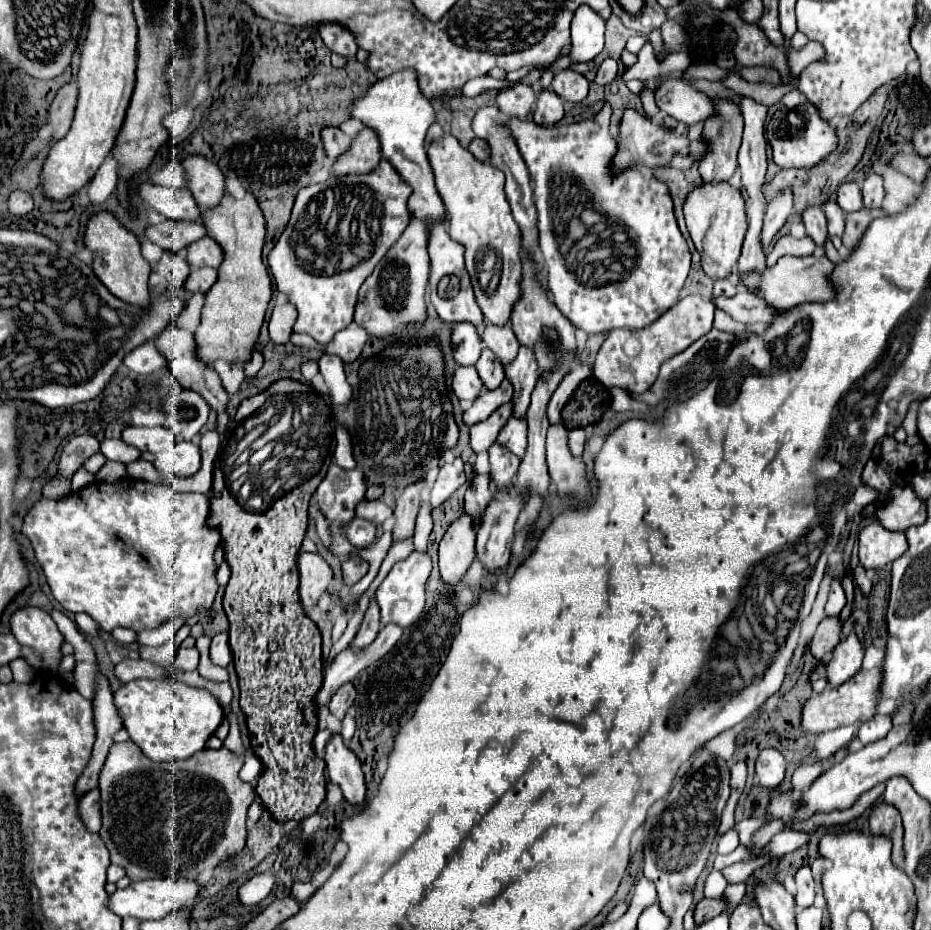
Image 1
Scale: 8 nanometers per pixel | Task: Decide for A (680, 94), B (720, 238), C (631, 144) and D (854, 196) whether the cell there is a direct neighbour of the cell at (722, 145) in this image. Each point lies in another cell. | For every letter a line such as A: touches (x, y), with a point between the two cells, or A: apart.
A: touches (714, 114)
B: touches (716, 181)
C: touches (704, 149)
D: apart

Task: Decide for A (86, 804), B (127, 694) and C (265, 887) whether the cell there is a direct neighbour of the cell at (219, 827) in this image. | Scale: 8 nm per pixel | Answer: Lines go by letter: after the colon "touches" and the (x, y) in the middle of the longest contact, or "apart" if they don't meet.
A: touches (99, 810)
B: touches (163, 761)
C: apart

